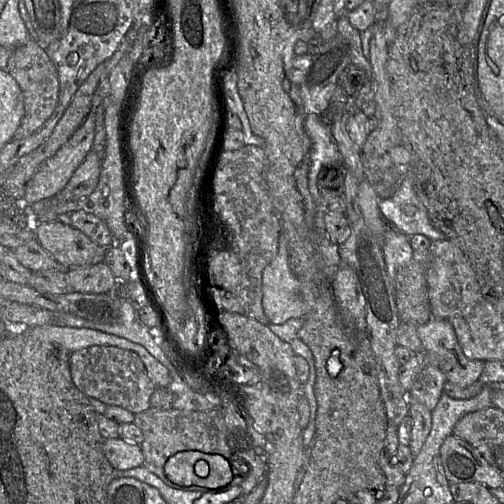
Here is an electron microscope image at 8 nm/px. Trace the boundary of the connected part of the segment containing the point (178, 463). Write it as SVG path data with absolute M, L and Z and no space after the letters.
M196 450L172 455L164 465L164 472L172 483L180 487L216 489L229 484L233 478L227 459L219 454Z

